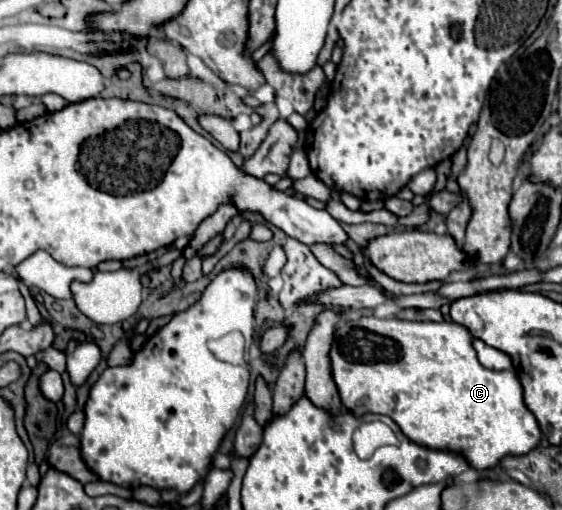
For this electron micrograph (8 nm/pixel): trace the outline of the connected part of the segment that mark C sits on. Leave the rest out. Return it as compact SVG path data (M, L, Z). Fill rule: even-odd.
M362 317L348 321L346 337L334 341L330 351L332 377L338 385L342 405L354 415L380 413L388 415L402 433L428 449L452 451L472 469L494 469L506 455L520 457L540 445L542 431L536 417L522 405L522 385L512 369L492 371L480 365L472 335L462 325L450 321L404 321Z

